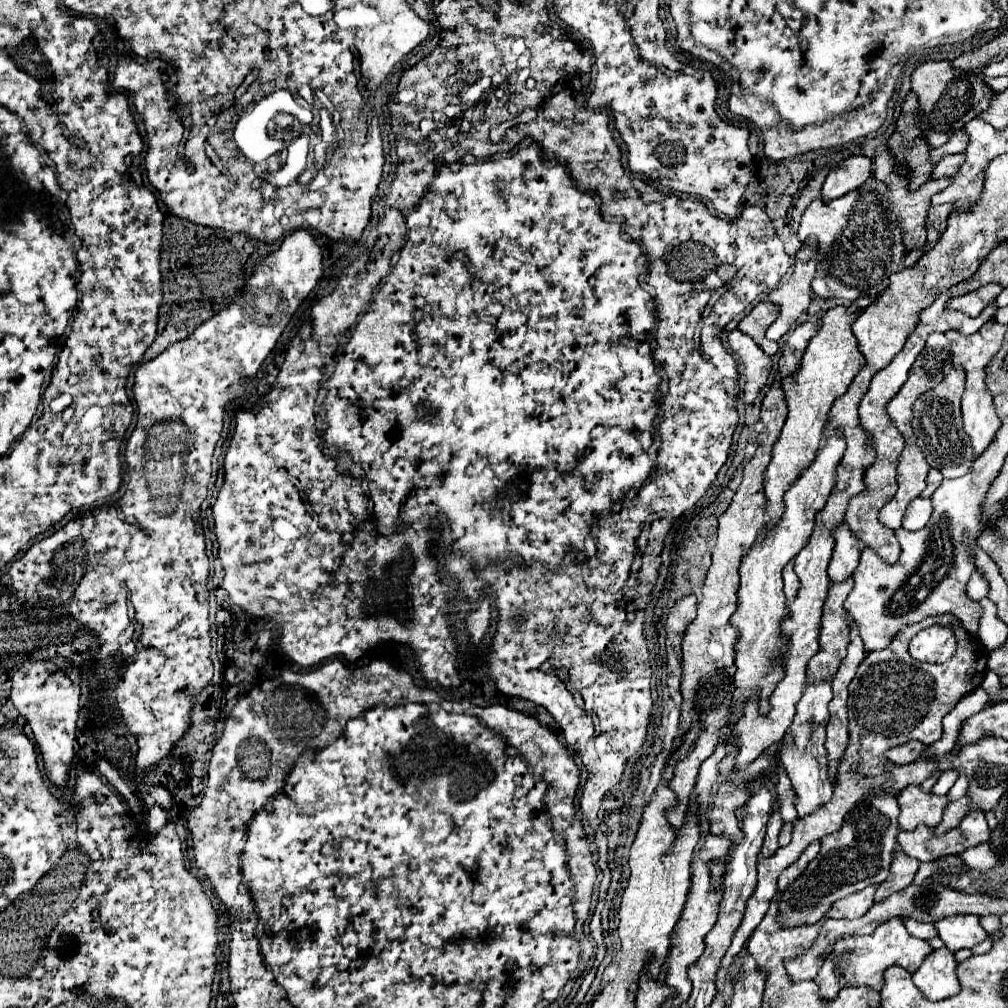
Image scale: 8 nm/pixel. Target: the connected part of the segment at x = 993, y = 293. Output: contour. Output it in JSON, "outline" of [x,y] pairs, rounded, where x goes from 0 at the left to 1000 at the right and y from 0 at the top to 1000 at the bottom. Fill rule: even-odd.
{"outline":[[[982,281],[982,283],[976,283],[960,293],[952,293],[952,295],[946,295],[940,299],[940,305],[942,307],[950,307],[950,309],[956,309],[958,313],[962,314],[970,314],[972,309],[982,303],[992,291],[994,291],[994,283],[990,281]]]}

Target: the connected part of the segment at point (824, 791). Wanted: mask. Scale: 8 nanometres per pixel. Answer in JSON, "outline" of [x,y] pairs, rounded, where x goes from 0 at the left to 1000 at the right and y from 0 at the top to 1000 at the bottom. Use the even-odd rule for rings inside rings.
{"outline":[[[810,719],[804,727],[804,735],[800,739],[798,745],[794,745],[790,739],[788,739],[788,731],[786,729],[780,729],[776,739],[774,739],[774,745],[772,745],[772,751],[774,751],[774,757],[778,759],[786,779],[788,779],[788,785],[792,789],[790,793],[790,805],[792,805],[792,811],[798,811],[798,809],[804,809],[806,805],[810,805],[815,797],[819,797],[823,791],[825,791],[825,777],[821,773],[821,751],[819,751],[819,719]]]}

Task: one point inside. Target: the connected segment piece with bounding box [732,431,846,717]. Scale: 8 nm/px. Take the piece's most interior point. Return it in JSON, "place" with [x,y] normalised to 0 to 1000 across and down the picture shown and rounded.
{"place":[755,599]}

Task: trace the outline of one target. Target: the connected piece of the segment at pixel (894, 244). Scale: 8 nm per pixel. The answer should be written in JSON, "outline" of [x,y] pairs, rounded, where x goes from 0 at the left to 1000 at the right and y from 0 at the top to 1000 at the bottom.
{"outline":[[[863,176],[857,182],[857,193],[853,189],[845,189],[839,195],[831,195],[821,201],[817,201],[815,197],[808,197],[804,205],[798,209],[794,227],[792,227],[792,235],[800,237],[804,233],[812,237],[812,267],[806,279],[806,289],[817,297],[831,295],[831,297],[847,299],[851,295],[873,293],[883,281],[881,275],[893,267],[893,261],[897,255],[897,245],[893,239],[893,227],[889,221],[889,213],[881,209],[879,184],[869,180],[867,176]]]}

